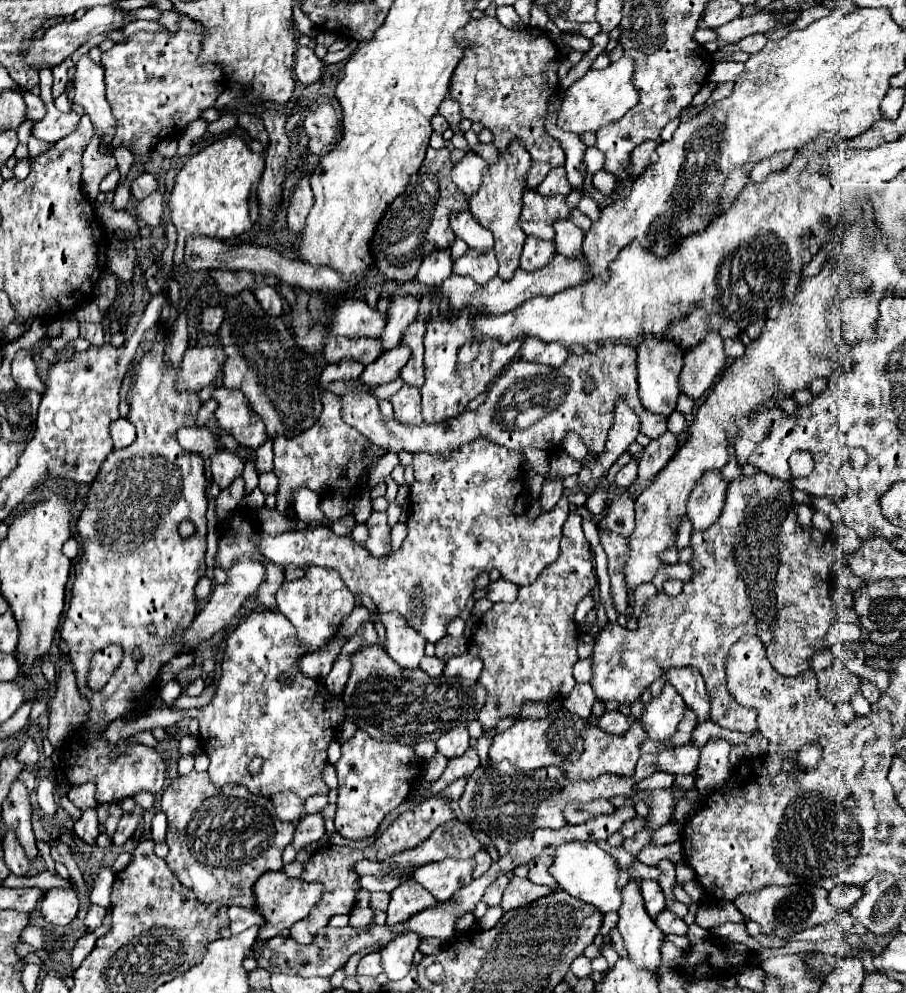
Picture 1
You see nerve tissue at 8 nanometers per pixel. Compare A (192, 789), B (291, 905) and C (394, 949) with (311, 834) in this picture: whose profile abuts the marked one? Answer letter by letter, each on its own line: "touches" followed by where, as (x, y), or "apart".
A: touches (293, 833)
B: apart
C: apart

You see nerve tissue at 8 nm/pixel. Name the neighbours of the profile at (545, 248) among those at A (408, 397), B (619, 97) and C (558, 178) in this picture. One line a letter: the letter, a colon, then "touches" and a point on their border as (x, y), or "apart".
A: apart
B: apart
C: apart

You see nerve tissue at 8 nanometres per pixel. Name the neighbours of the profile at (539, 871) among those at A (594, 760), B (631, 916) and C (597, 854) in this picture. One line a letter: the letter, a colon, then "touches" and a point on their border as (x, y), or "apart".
A: apart
B: apart
C: touches (550, 874)

